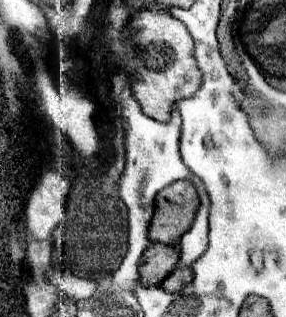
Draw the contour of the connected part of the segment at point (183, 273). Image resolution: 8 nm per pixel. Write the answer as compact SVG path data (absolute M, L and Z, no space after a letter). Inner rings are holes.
M179 265L179 267L161 283L161 287L163 287L165 291L179 291L179 289L181 289L183 285L187 285L191 279L193 279L191 267Z

